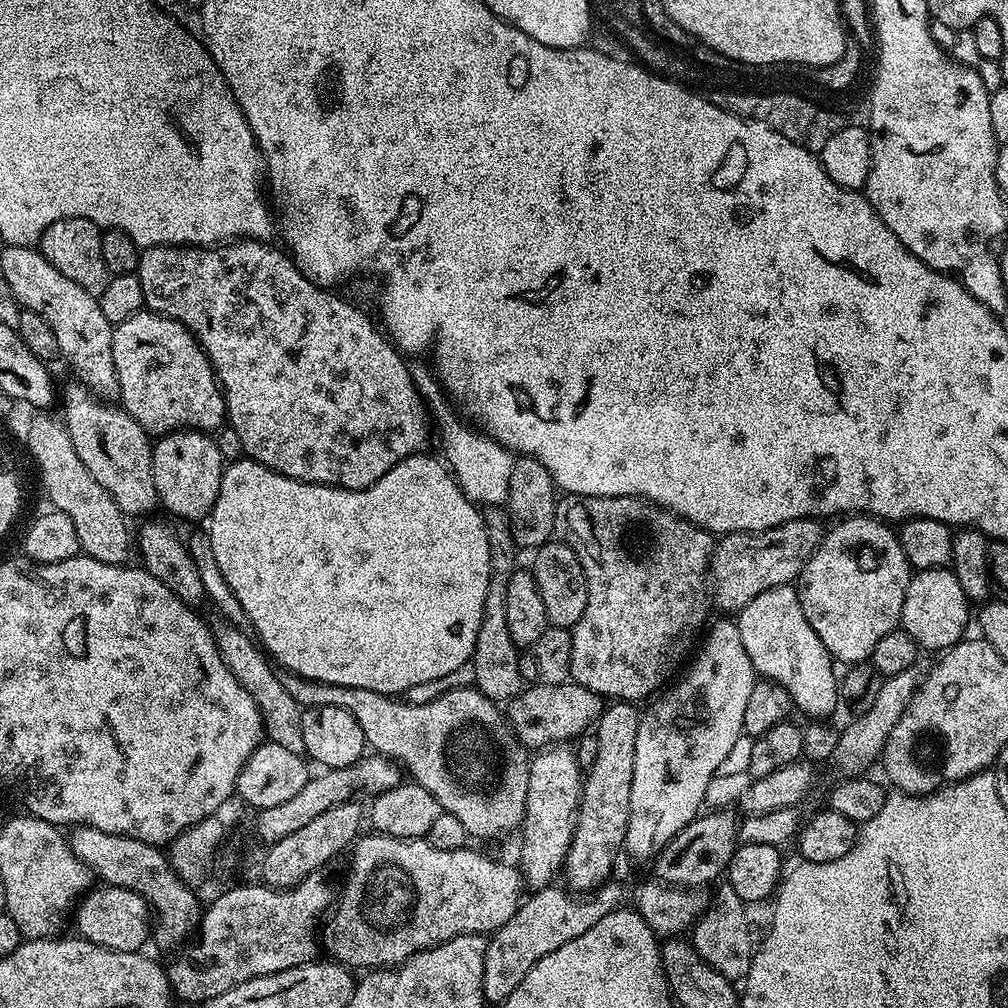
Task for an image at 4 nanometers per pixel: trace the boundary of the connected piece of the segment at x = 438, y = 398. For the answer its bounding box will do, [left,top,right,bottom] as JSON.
[414,368,514,506]

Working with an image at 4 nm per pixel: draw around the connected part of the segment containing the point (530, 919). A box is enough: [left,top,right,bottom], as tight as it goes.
[482,882,625,1005]

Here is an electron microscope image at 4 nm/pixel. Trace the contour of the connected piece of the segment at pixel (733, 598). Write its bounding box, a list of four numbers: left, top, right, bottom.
[710,519,825,613]

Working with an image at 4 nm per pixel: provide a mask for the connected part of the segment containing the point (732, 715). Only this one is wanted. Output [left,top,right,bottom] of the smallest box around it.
[623,618,758,861]

